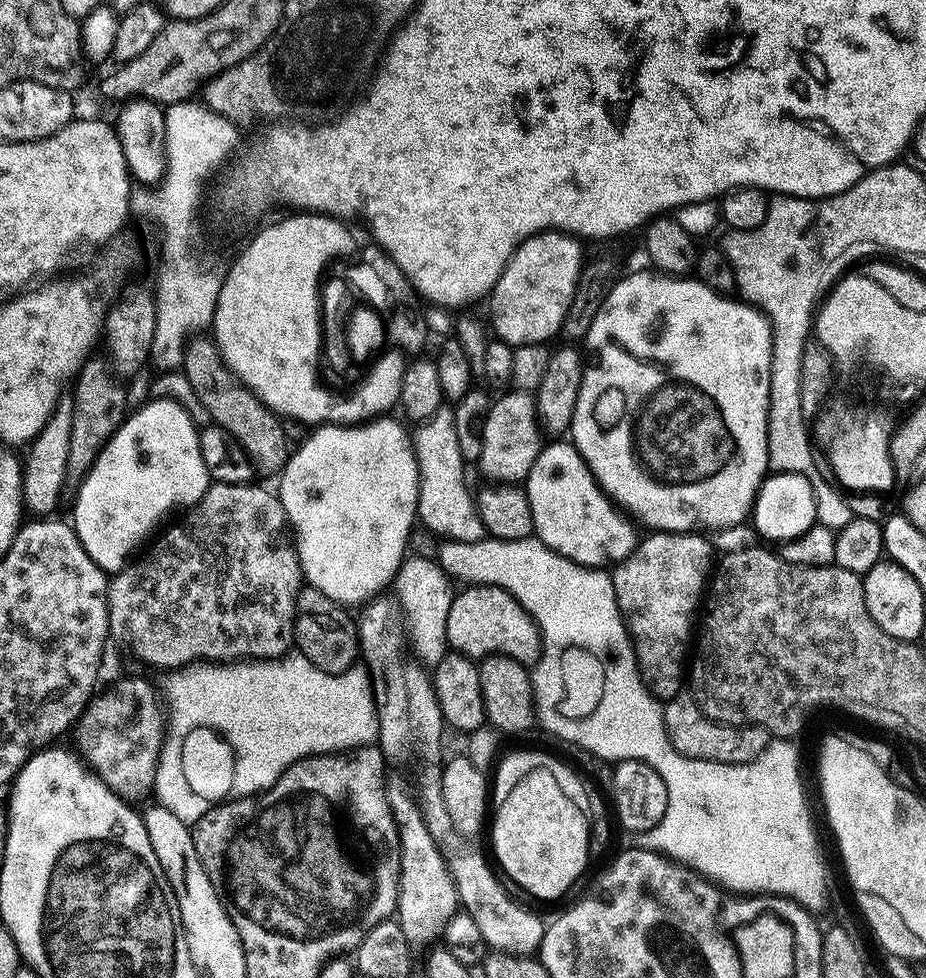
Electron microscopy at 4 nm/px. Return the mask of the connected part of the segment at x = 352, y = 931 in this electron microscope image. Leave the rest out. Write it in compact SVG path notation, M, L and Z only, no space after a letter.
M376 746L353 748L339 754L321 754L307 756L290 765L280 775L275 785L266 792L255 795L229 798L212 807L209 812L192 828L192 841L198 850L198 858L210 878L210 882L218 889L221 897L236 896L226 905L229 916L237 928L240 922L252 922L256 928L264 924L264 928L280 928L280 932L288 932L288 936L300 936L300 948L308 948L304 940L312 940L312 956L320 960L320 952L328 959L332 948L341 948L345 954L351 953L374 926L389 919L397 911L400 899L400 830L398 820L392 817L392 808L388 805L388 796L384 788L384 756L385 753Z

